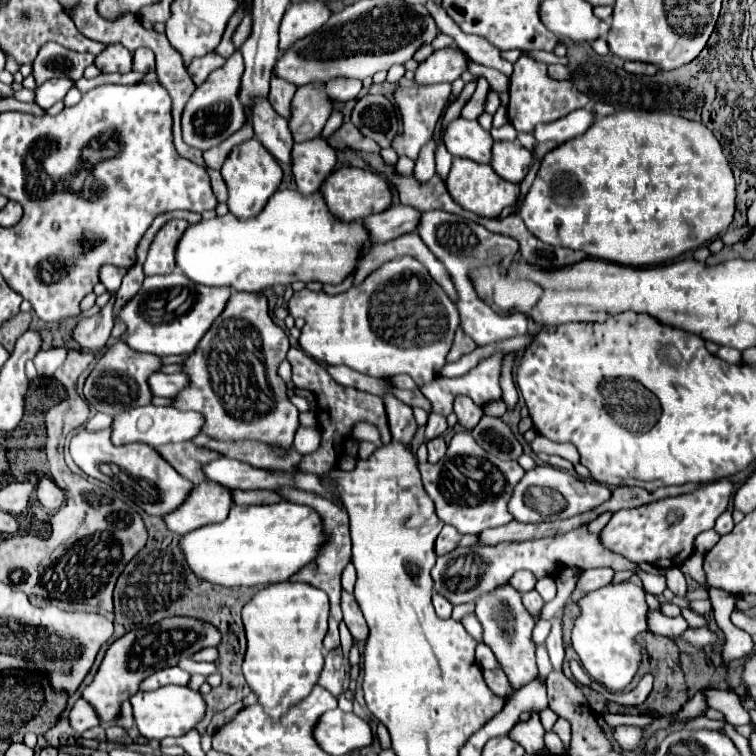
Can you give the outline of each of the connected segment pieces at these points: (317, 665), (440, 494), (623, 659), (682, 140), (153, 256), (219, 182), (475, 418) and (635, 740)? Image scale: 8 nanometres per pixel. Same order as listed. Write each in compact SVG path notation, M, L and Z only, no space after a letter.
M284 582L276 586L266 586L258 594L254 594L252 600L244 606L242 622L248 638L248 650L242 664L244 678L250 690L258 696L258 704L274 720L280 720L280 716L288 712L288 708L304 700L304 696L308 696L316 686L320 672L324 668L322 640L326 636L326 626L328 626L326 620L328 620L328 596L318 588L312 588L310 584L302 584L302 582L296 582L296 584Z
M456 432L448 442L448 452L438 464L418 464L422 484L436 506L436 514L462 534L478 534L488 528L504 526L514 520L508 512L508 500L526 470L512 460L500 460L488 454L470 432Z
M634 582L608 584L594 592L584 594L578 600L580 616L574 620L572 646L584 666L584 670L608 690L620 692L632 681L637 673L641 654L635 636L646 630L648 604L644 590Z
M626 108L624 110L618 109L614 114L604 116L604 118L596 118L588 132L564 142L562 146L554 148L552 152L548 152L544 156L532 186L522 200L520 218L524 220L526 228L546 244L582 250L590 258L600 258L600 260L612 262L612 264L654 266L654 264L674 260L674 258L682 256L684 252L694 250L694 248L710 242L718 234L726 232L730 222L732 222L732 216L734 216L734 198L736 198L736 184L734 184L732 170L728 166L728 158L724 156L720 142L714 138L714 134L704 124L692 122L692 120L686 120L686 118L680 118L674 114L658 114L658 112L628 110Z
M172 220L168 222L154 238L148 258L144 262L144 274L156 276L156 274L170 274L176 270L176 244L182 238L184 230L188 228L186 220Z
M208 170L208 174L210 174L210 178L212 178L212 190L214 190L218 202L226 202L226 200L228 200L228 198L226 198L228 188L226 188L226 184L224 184L224 178L220 176L218 170Z
M458 396L456 402L454 402L454 414L458 416L458 424L460 426L464 426L466 430L472 430L472 428L476 428L476 424L480 422L480 418L482 418L484 412L470 398Z
M616 726L616 728L612 728L612 734L614 734L614 740L620 746L620 750L626 750L626 752L638 748L644 740L642 728L638 728L638 726Z

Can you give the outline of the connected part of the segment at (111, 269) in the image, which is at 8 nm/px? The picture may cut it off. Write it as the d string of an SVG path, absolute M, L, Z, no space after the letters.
M102 266L100 268L100 282L106 286L106 290L116 292L116 288L120 288L120 282L124 278L124 268L116 268L116 266Z

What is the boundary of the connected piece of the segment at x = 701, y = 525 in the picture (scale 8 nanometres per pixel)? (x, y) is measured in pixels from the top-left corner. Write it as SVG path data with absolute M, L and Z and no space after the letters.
M724 478L712 484L704 484L692 494L664 498L630 510L618 510L602 528L600 540L604 548L610 548L610 552L616 552L636 564L648 562L658 568L680 566L694 552L694 538L700 532L714 528L716 518L728 508L732 490L734 482Z

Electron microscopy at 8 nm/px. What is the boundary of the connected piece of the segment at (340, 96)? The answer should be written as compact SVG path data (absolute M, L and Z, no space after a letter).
M334 78L326 84L328 96L334 98L336 102L356 100L360 96L360 90L362 90L362 82L354 78Z

